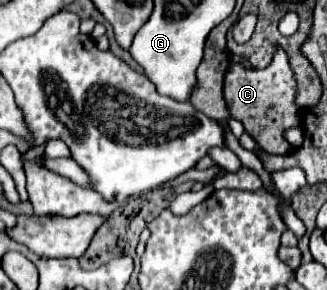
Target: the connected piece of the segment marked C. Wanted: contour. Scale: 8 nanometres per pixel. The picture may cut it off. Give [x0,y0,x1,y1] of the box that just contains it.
[224,50,300,154]

